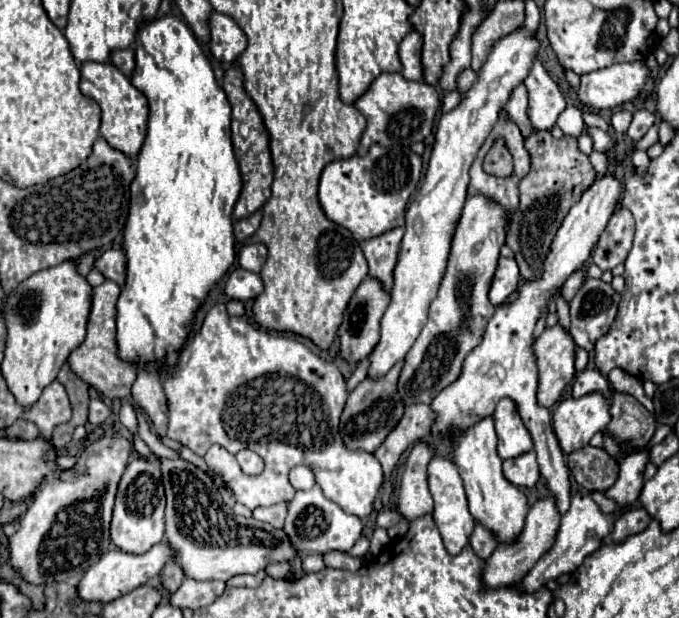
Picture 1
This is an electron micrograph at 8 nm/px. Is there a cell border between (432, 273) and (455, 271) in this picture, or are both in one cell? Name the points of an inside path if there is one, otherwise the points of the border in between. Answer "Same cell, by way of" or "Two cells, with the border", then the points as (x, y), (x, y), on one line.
Two cells, with the border (423, 327), (427, 320), (430, 302), (436, 297), (440, 282), (444, 277), (449, 251), (451, 250), (452, 234), (460, 217)

